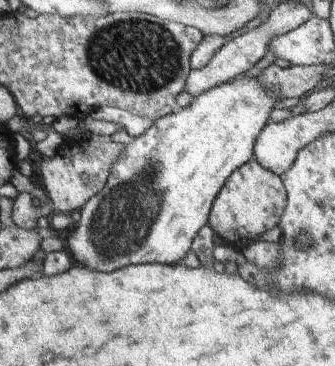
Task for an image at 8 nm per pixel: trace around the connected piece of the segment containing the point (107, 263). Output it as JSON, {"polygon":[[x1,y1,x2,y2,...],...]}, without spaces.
{"polygon":[[241,76,233,79,231,83,225,83,218,87,213,87,208,91,202,92,199,96,193,98,190,106,177,110,175,113,165,115,155,122,148,130,133,142,124,146,124,152,118,157,118,160,112,164,110,175,103,190,98,195,91,197,79,210,80,220,77,227,69,238,64,242,67,250,71,252,71,256,84,264,87,268,101,272,111,272,129,265,144,265,147,263,159,263,162,265,174,265,181,262,181,258,189,252,193,239,199,234,199,230,209,223,210,211,213,208,214,200,220,194,222,188,226,184,226,180,239,167,254,158,254,143,257,142,258,135,261,134,262,128,266,126,269,114,274,109,273,105,281,100,281,94,275,89,267,89,258,77,241,78]]}

